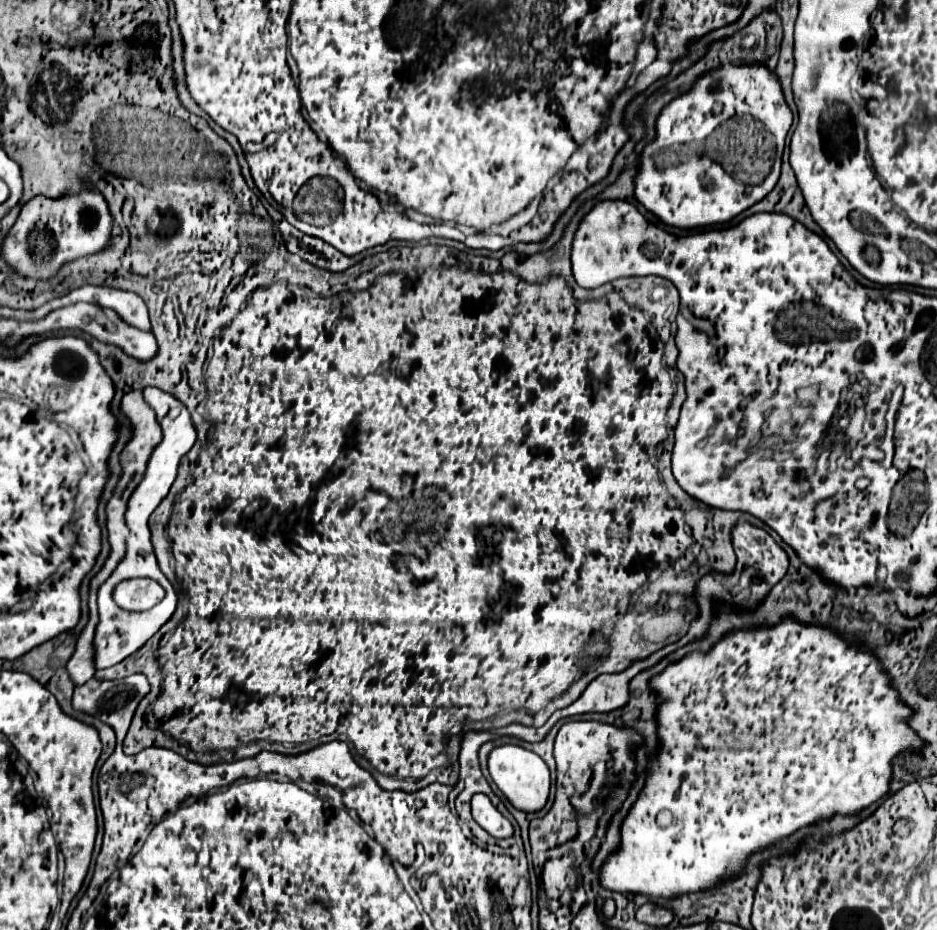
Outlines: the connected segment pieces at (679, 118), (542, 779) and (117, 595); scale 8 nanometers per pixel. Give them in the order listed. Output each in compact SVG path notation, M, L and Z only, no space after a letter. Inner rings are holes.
M754 61L754 63L722 63L718 65L716 69L700 75L692 87L686 91L686 93L680 93L678 97L674 97L668 105L664 105L664 109L660 111L658 119L656 119L656 137L654 141L650 141L644 151L640 153L638 161L638 173L634 177L634 197L652 213L656 215L662 223L666 225L672 225L672 227L680 227L680 229L692 229L692 227L702 227L702 225L714 225L714 223L724 223L724 221L730 221L734 219L736 215L740 215L744 209L752 207L754 203L762 201L776 185L778 177L780 177L780 157L782 157L782 151L784 151L784 141L786 141L786 135L790 131L790 125L792 125L792 111L790 107L786 105L784 101L784 93L782 93L782 85L780 85L780 77L776 75L776 71L768 69L766 63L760 63L760 61ZM718 167L724 169L724 173L718 171Z
M514 743L498 745L488 755L488 771L490 771L490 777L494 779L494 783L498 785L498 789L506 795L506 799L516 809L534 813L546 805L548 791L550 791L550 771L548 771L548 765L544 763L544 759L538 757L536 753L532 753L520 745L514 745Z
M126 579L116 585L112 591L112 599L116 605L128 611L146 611L160 603L164 597L164 589L152 579Z

